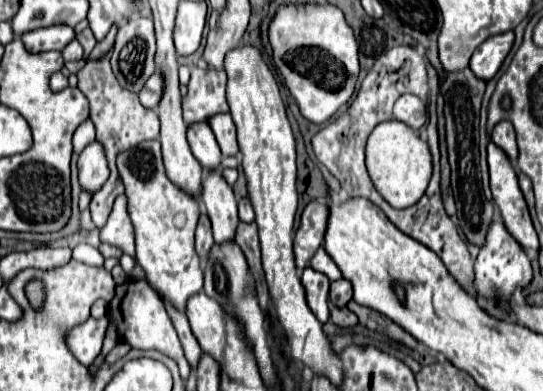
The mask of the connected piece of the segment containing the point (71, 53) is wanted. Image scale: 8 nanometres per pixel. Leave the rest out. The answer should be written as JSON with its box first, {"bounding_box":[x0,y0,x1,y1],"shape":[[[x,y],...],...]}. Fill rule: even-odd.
{"bounding_box":[63,40,83,60],"shape":[[[73,40],[65,50],[63,50],[63,58],[67,60],[81,60],[83,58],[83,46],[79,44],[79,40]]]}

